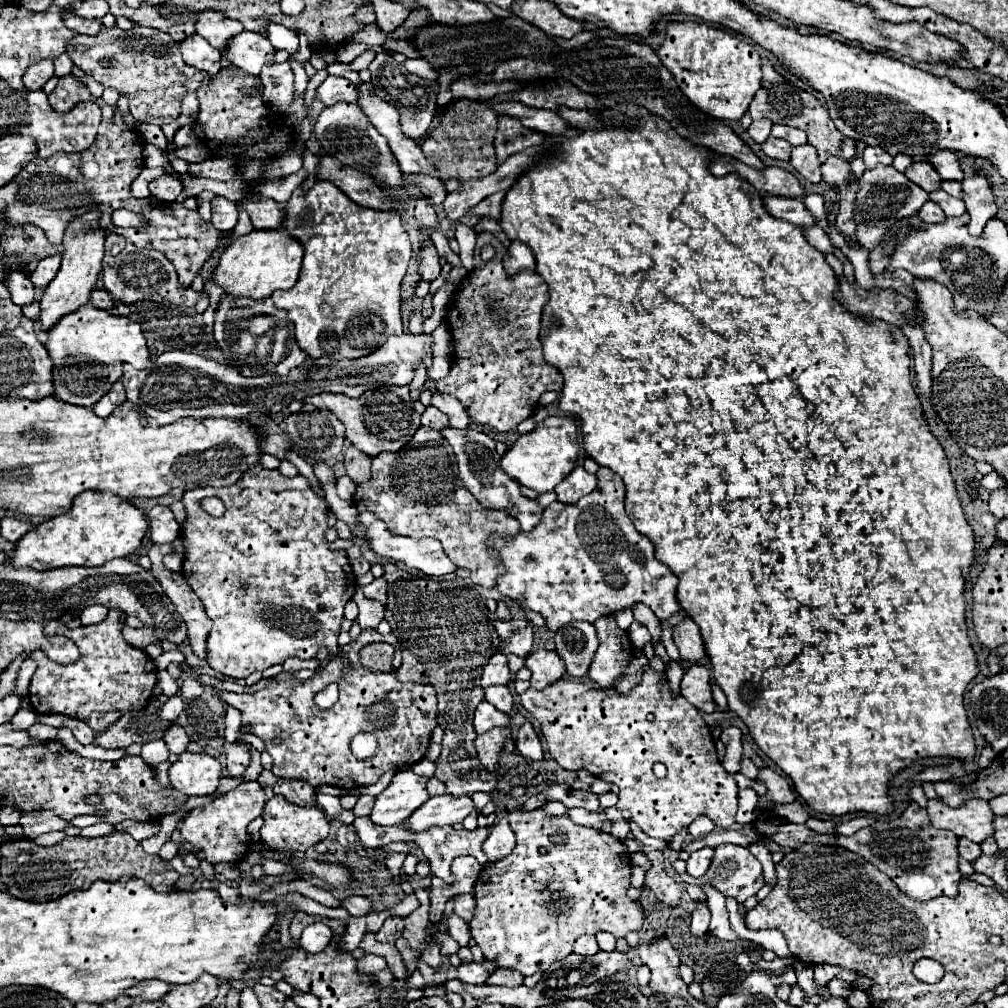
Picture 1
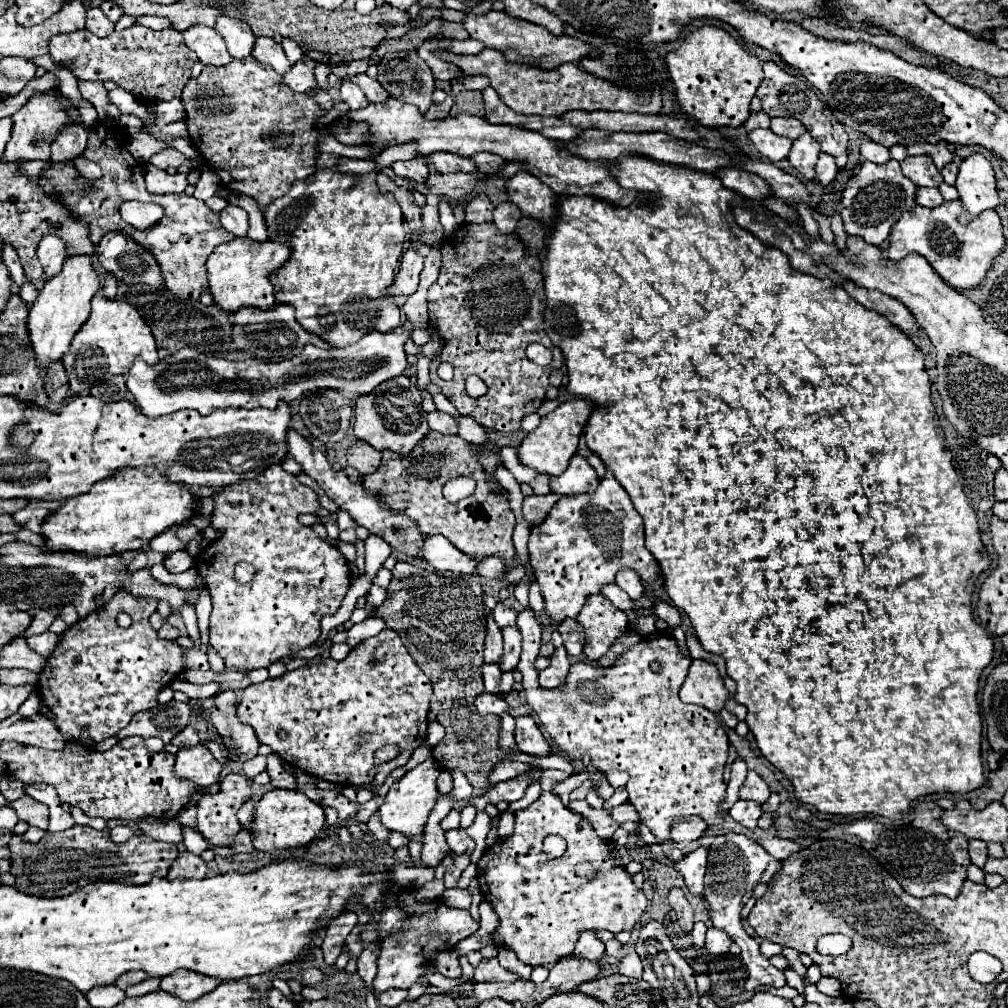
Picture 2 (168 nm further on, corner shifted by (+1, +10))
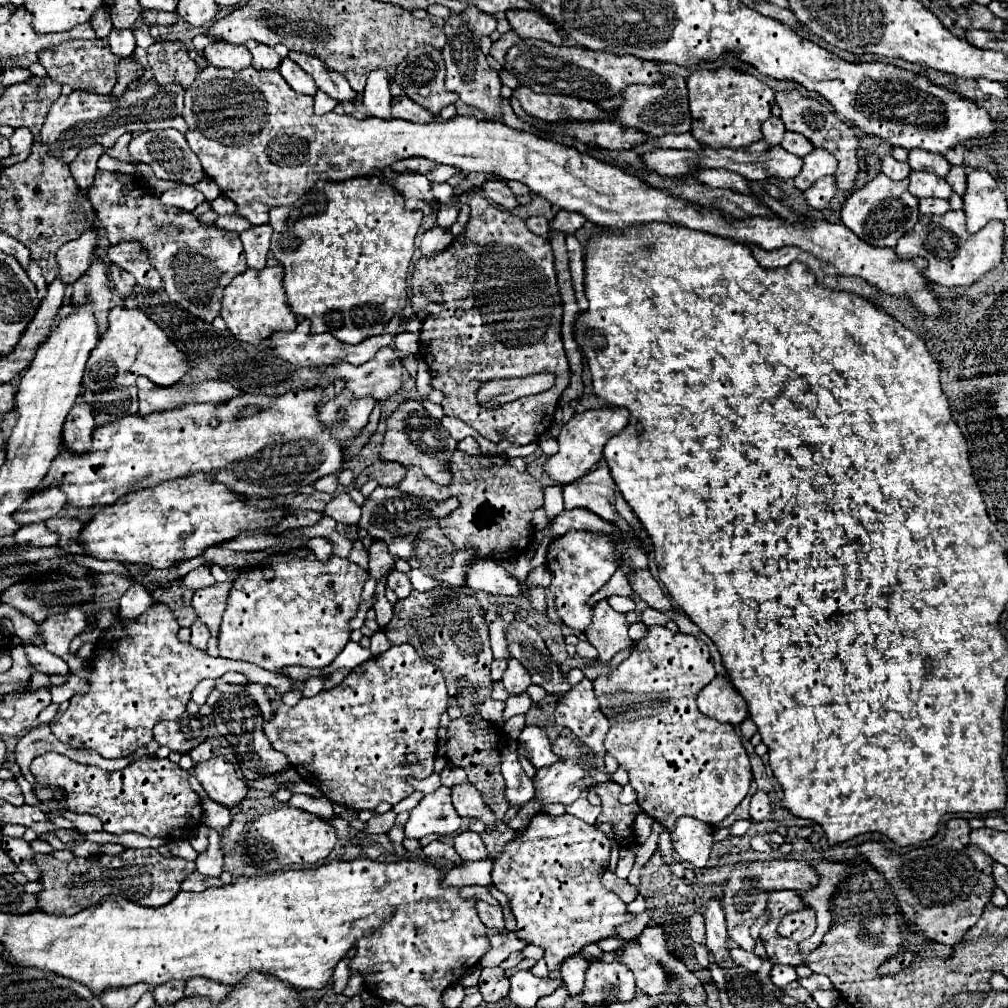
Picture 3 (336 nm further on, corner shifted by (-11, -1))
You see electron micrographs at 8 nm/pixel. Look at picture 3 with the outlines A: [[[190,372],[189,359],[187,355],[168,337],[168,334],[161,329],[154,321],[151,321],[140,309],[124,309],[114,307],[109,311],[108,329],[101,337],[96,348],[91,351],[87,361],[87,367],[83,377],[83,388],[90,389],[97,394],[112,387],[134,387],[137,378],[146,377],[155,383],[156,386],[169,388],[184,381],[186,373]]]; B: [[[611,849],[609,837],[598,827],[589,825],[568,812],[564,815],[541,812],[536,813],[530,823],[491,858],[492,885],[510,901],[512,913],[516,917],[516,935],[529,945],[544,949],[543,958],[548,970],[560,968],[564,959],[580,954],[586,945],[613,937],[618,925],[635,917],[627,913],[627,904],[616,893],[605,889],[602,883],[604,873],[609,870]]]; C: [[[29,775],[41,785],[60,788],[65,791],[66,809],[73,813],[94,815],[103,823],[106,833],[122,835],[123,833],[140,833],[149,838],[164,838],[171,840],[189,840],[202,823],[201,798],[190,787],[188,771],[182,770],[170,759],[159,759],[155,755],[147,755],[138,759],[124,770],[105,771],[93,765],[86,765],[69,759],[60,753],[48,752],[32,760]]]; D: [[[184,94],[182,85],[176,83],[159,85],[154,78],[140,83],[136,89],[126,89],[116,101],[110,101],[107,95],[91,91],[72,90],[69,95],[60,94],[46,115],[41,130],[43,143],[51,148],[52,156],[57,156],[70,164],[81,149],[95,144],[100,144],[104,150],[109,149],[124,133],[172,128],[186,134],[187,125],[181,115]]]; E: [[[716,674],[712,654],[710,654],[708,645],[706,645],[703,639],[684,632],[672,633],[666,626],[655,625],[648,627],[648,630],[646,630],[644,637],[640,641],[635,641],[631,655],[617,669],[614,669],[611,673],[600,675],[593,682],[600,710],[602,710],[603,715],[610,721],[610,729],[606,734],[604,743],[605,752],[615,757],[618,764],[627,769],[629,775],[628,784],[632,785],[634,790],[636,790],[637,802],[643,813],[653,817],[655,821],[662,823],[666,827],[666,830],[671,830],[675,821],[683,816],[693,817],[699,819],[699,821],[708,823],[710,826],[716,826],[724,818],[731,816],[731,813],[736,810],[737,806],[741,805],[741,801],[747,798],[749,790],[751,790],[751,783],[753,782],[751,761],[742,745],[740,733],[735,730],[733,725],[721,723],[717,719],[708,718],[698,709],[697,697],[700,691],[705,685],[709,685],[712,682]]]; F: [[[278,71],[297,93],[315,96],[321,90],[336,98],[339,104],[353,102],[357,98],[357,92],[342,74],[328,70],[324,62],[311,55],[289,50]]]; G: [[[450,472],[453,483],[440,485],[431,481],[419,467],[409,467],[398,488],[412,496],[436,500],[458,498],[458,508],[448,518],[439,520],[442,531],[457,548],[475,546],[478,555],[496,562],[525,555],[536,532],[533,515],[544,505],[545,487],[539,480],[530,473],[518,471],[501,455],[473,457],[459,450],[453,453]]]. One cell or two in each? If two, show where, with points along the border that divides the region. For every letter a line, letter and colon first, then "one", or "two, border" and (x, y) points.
A: one
B: one
C: one
D: one
E: one
F: two, border (286, 58), (290, 58), (298, 64), (311, 77), (319, 89)
G: one

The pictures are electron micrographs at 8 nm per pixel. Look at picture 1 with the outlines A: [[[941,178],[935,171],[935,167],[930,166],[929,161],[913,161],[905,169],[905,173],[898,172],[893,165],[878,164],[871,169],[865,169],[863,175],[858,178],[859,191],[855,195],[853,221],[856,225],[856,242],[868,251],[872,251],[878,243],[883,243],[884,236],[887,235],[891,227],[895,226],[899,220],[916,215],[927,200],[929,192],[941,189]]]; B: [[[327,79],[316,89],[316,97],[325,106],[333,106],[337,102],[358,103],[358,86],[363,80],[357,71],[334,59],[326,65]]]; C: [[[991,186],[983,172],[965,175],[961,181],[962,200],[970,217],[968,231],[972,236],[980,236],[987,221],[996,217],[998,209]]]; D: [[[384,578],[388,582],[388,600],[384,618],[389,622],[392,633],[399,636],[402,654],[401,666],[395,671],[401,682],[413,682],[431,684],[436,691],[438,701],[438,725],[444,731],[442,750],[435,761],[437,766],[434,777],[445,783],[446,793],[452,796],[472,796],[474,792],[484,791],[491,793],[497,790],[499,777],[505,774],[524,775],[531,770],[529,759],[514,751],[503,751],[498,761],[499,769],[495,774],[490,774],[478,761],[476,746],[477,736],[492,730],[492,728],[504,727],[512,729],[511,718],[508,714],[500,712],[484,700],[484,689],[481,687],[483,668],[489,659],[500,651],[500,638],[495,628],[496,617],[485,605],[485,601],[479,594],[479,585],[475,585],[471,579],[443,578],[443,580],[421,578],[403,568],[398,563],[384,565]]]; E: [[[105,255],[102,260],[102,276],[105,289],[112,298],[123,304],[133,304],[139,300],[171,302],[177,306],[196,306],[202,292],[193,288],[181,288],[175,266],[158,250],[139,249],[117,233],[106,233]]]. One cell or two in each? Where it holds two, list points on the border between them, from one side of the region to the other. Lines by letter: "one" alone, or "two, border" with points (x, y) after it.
A: two, border (905, 173), (911, 181), (928, 193)
B: two, border (329, 75), (342, 76), (357, 86)
C: one
D: two, border (483, 699), (473, 711), (472, 724), (478, 734)
E: one

